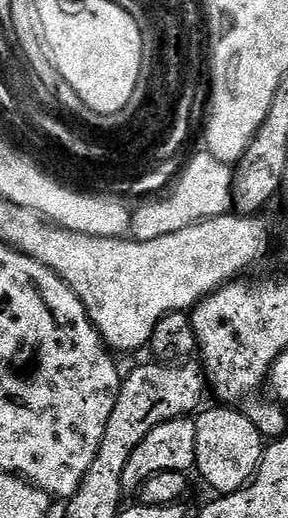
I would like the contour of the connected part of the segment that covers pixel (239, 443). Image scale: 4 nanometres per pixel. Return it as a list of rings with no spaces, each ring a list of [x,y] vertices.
[[[235,407],[218,408],[204,408],[194,418],[197,427],[195,469],[203,476],[203,481],[209,488],[216,489],[216,494],[226,495],[244,488],[259,472],[259,464],[263,461],[265,438],[258,427],[247,418],[246,412]]]

